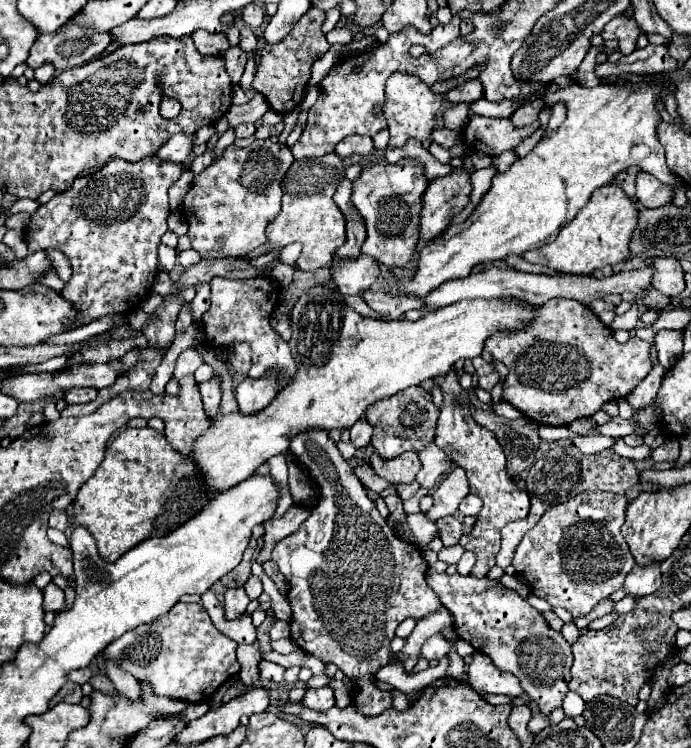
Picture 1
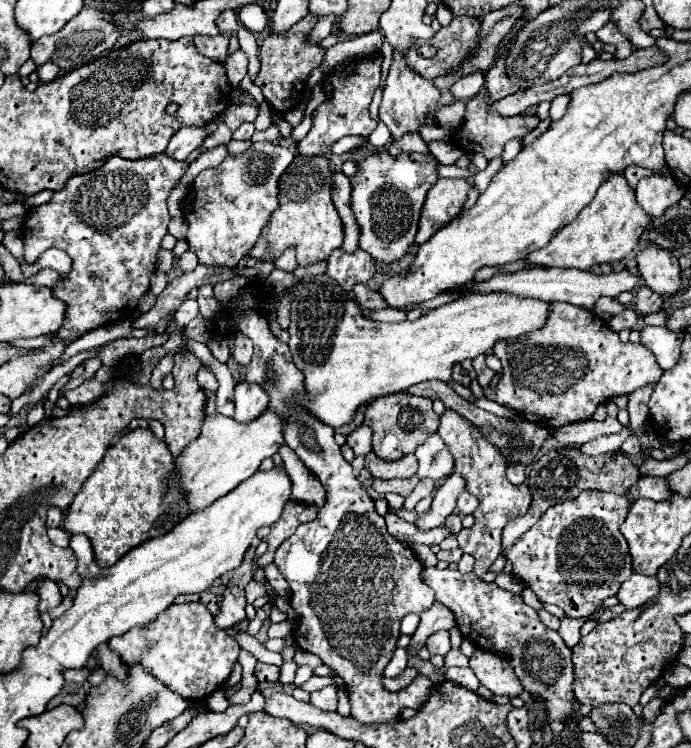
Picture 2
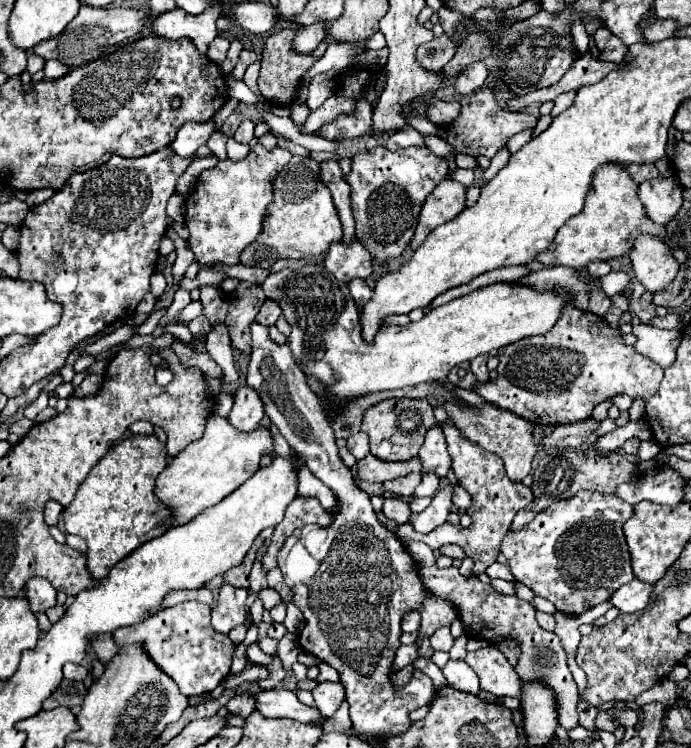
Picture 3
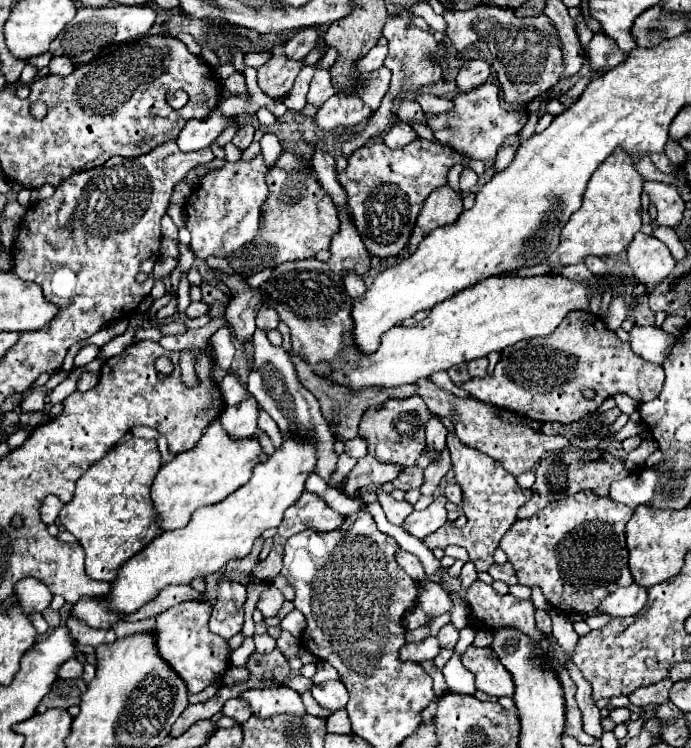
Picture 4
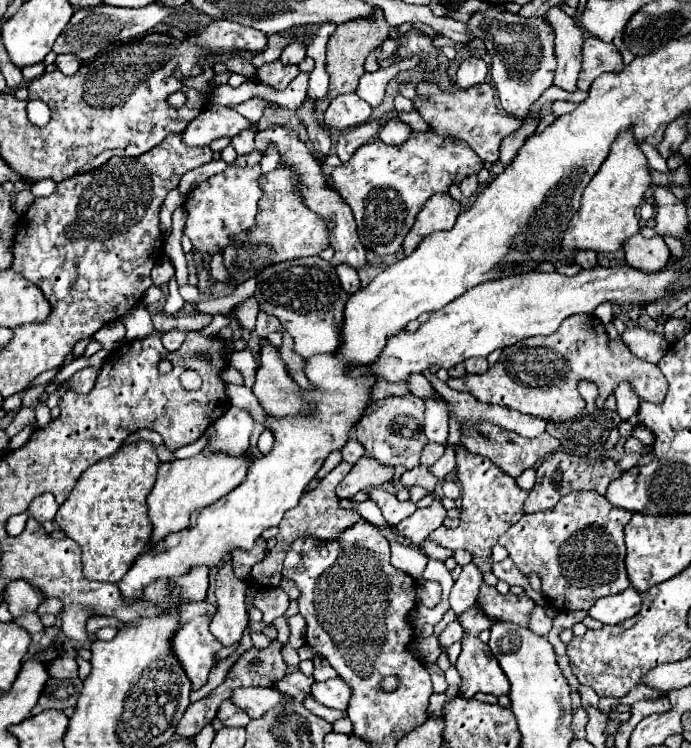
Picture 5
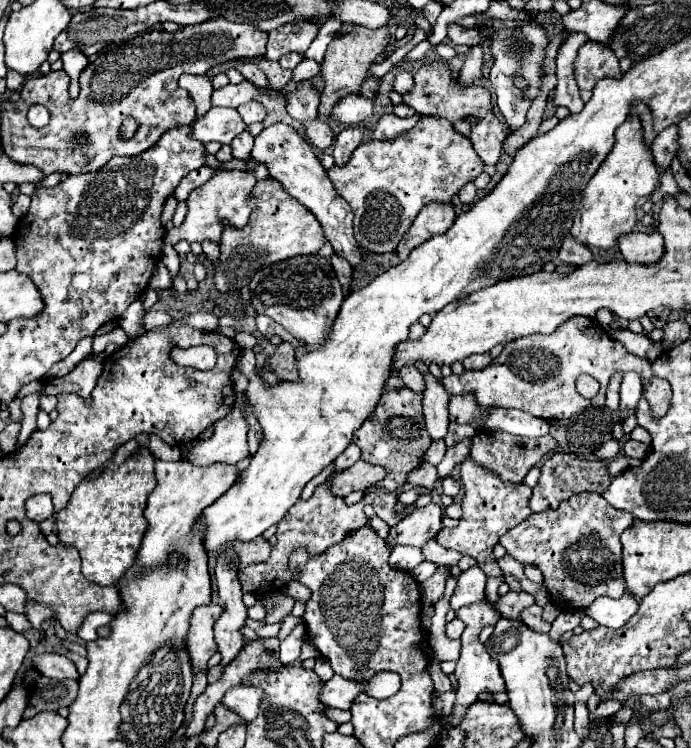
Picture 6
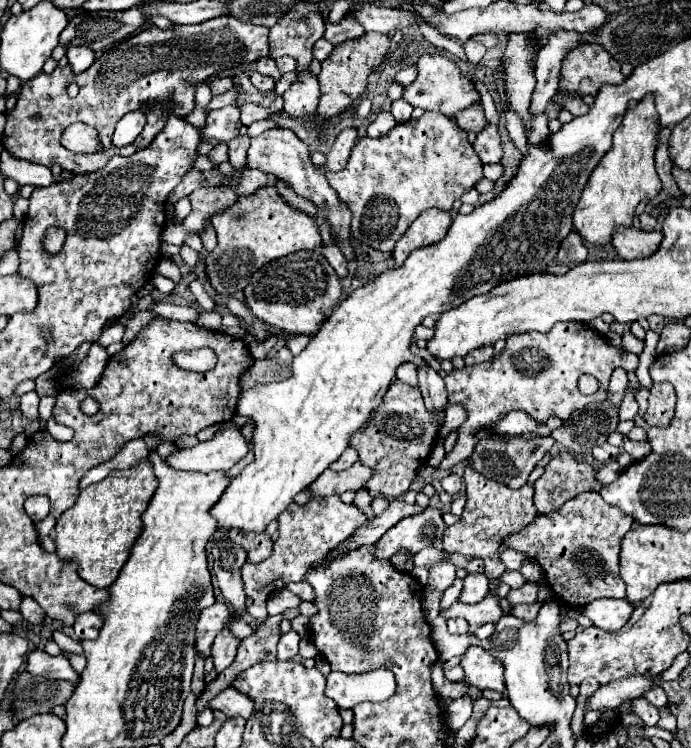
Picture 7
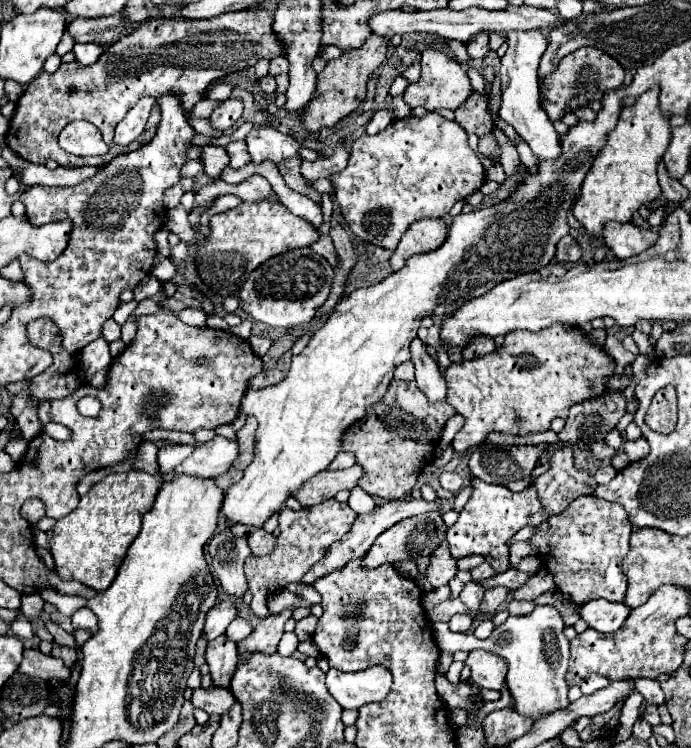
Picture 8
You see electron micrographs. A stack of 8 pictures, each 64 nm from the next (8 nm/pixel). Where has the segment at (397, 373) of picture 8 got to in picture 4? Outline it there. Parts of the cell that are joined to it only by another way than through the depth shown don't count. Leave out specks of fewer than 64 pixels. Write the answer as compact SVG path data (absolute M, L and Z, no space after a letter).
M416 380L416 394L426 402L426 406L430 408L430 412L434 410L440 416L446 416L454 422L456 426L456 436L470 448L480 450L484 454L488 454L490 458L494 458L496 462L500 462L504 466L506 472L510 472L512 476L520 476L526 470L532 470L536 466L538 460L542 458L544 452L559 451L566 446L570 446L568 438L560 435L546 435L542 432L534 432L530 426L522 426L522 424L506 424L496 416L496 408L490 404L484 404L476 398L458 398L450 392L440 390L432 380Z

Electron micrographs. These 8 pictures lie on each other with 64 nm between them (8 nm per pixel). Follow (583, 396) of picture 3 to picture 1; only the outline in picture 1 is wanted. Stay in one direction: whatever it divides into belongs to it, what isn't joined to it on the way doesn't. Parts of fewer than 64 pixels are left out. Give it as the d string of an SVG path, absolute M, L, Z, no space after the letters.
M550 300L538 308L532 326L522 332L496 332L486 342L486 350L508 368L508 376L502 382L502 400L510 402L526 418L542 426L568 426L574 420L592 416L602 408L604 402L630 394L652 370L648 342L640 338L630 338L626 344L616 342L610 338L606 326L576 300Z

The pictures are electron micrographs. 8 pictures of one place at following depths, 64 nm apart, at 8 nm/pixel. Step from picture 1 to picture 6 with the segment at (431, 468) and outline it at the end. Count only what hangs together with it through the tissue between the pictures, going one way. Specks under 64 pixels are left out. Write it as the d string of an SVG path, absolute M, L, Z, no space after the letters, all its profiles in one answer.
M430 372L424 374L424 392L422 392L422 406L424 406L424 416L426 416L426 430L430 432L432 440L440 440L446 436L448 430L448 402L450 396L444 390L440 378L432 376Z

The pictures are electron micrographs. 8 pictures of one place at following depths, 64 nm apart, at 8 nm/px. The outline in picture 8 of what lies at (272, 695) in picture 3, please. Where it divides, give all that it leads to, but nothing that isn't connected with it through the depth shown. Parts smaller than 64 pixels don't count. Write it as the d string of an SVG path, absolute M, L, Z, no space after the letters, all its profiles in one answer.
M198 688L194 690L192 694L192 700L194 708L202 708L204 712L208 714L224 714L230 710L230 706L236 702L236 698L232 696L230 690L224 690L224 688Z

